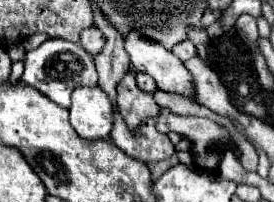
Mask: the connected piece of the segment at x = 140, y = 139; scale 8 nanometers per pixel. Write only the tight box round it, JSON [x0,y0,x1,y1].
[111,112,173,162]

